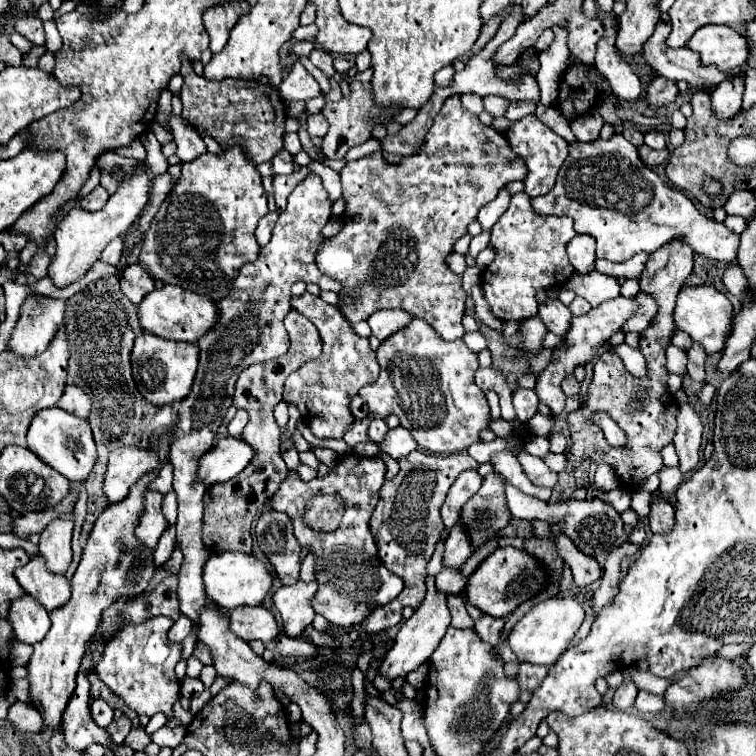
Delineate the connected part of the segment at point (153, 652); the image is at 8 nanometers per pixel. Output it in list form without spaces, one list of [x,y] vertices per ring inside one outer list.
[[[153,617],[141,625],[123,627],[113,641],[105,645],[103,657],[95,667],[97,677],[137,715],[155,715],[163,711],[167,717],[173,713],[173,703],[179,699],[179,681],[175,677],[175,665],[181,659],[181,643],[171,643],[167,631],[173,619]]]

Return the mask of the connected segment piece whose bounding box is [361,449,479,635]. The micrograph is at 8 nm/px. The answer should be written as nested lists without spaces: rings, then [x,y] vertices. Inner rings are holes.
[[[419,449],[407,457],[397,459],[397,463],[399,463],[399,473],[383,483],[379,491],[379,503],[371,515],[369,527],[379,549],[379,561],[391,573],[401,577],[405,587],[391,603],[373,609],[369,617],[363,619],[361,629],[369,635],[395,627],[403,619],[401,611],[405,605],[411,605],[415,609],[423,601],[427,563],[435,551],[435,543],[441,539],[441,531],[445,529],[439,513],[441,505],[449,493],[449,487],[459,477],[459,473],[479,467],[479,463],[467,453],[433,455]]]

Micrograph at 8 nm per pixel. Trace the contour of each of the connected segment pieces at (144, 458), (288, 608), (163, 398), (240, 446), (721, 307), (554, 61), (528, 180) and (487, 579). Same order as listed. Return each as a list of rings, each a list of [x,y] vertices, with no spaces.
[[[121,447],[109,453],[107,473],[105,473],[105,495],[111,503],[117,503],[129,495],[129,489],[145,475],[161,467],[155,451],[139,447]]]
[[[297,581],[295,585],[281,587],[275,595],[275,607],[281,613],[283,619],[283,631],[289,637],[299,637],[307,625],[313,623],[315,611],[313,611],[313,595],[317,593],[317,581],[305,583]]]
[[[143,333],[143,337],[137,337],[135,341],[135,347],[131,353],[131,365],[133,365],[133,379],[141,395],[153,405],[159,405],[159,407],[171,405],[175,401],[183,401],[189,395],[189,389],[193,385],[193,379],[199,367],[197,345],[167,341],[153,333]]]
[[[235,437],[219,439],[219,443],[201,459],[201,479],[205,485],[215,485],[239,475],[255,457],[255,449]]]
[[[703,285],[703,287],[685,287],[679,291],[673,319],[681,331],[689,333],[695,343],[705,347],[707,355],[713,355],[725,349],[725,343],[731,335],[731,315],[733,315],[731,301],[715,287]]]
[[[555,25],[551,27],[555,33],[555,41],[547,51],[539,55],[539,71],[537,71],[537,83],[541,89],[541,103],[545,107],[553,107],[557,103],[557,89],[563,79],[565,69],[569,67],[569,49],[567,49],[567,27]]]
[[[535,113],[531,115],[525,115],[523,119],[515,121],[509,131],[505,133],[507,137],[507,143],[509,147],[513,149],[515,157],[521,159],[525,165],[527,165],[527,175],[523,179],[525,183],[525,193],[529,197],[539,197],[539,195],[545,195],[553,189],[555,185],[555,179],[557,179],[557,173],[559,173],[559,167],[563,165],[563,161],[567,159],[569,155],[569,145],[565,139],[561,139],[559,135],[555,135],[545,123],[541,123],[539,119],[535,119]]]
[[[499,547],[495,549],[469,577],[467,587],[465,587],[465,597],[479,607],[483,613],[491,617],[507,617],[513,613],[523,601],[533,599],[537,593],[545,591],[549,585],[549,575],[545,573],[545,565],[541,559],[533,557],[525,549],[515,549],[515,547]]]

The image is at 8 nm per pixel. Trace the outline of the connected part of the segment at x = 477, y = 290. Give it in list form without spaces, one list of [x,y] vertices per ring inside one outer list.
[[[475,285],[472,288],[471,297],[475,302],[477,317],[488,327],[501,333],[503,325],[501,325],[501,329],[497,329],[497,323],[501,323],[501,320],[497,319],[490,311],[489,305],[483,297],[480,285]]]

